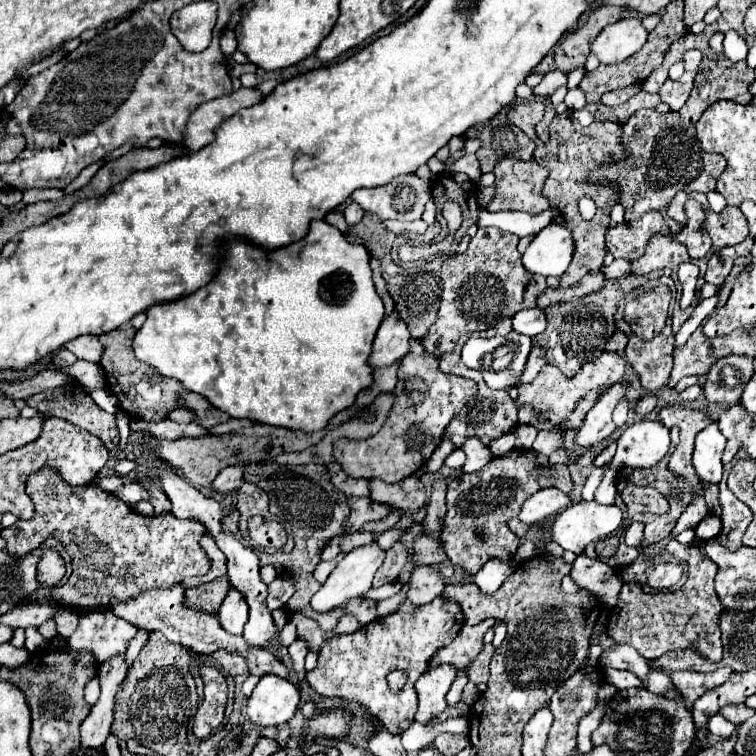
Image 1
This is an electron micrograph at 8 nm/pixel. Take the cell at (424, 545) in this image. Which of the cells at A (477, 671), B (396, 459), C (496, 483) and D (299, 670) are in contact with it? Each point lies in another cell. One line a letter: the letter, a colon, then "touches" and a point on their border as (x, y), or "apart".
A: apart
B: apart
C: touches (444, 550)
D: apart

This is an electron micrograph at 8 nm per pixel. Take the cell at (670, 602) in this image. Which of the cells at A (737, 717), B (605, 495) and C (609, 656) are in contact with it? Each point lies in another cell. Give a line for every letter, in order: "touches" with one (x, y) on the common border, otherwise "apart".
A: apart
B: apart
C: touches (635, 648)

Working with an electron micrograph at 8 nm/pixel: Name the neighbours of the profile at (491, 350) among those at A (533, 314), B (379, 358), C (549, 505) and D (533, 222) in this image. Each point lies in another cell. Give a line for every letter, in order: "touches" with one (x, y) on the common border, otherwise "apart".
A: touches (522, 333)
B: apart
C: apart
D: apart

